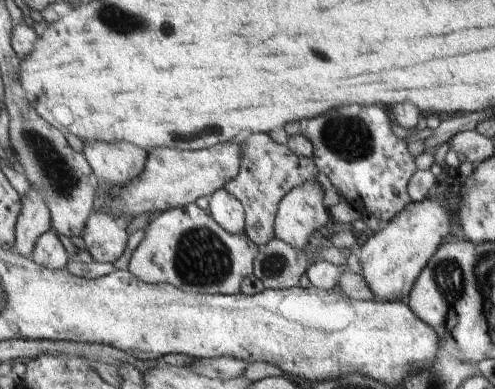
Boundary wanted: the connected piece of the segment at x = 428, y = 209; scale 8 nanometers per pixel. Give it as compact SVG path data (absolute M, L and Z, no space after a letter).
M429 196L420 202L409 201L393 219L383 224L384 228L370 233L363 247L357 250L363 269L361 275L376 293L377 300L401 301L411 292L412 285L441 239L449 233L451 213L445 198Z

